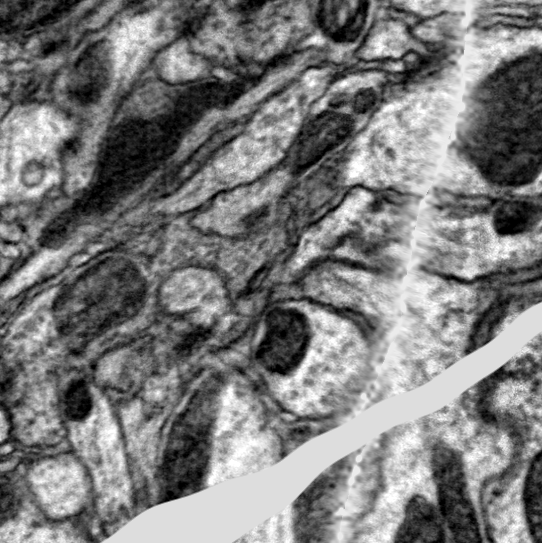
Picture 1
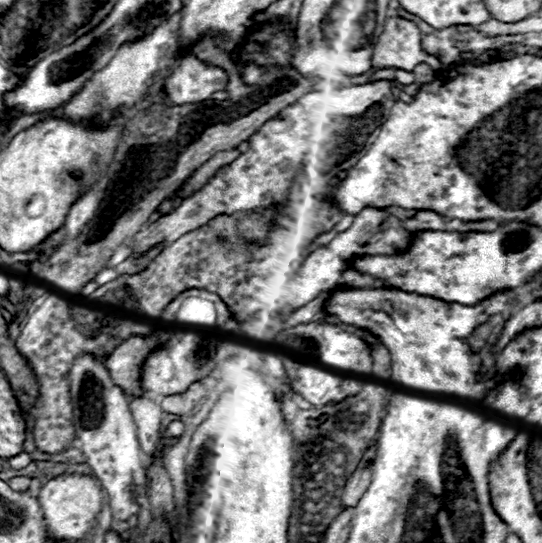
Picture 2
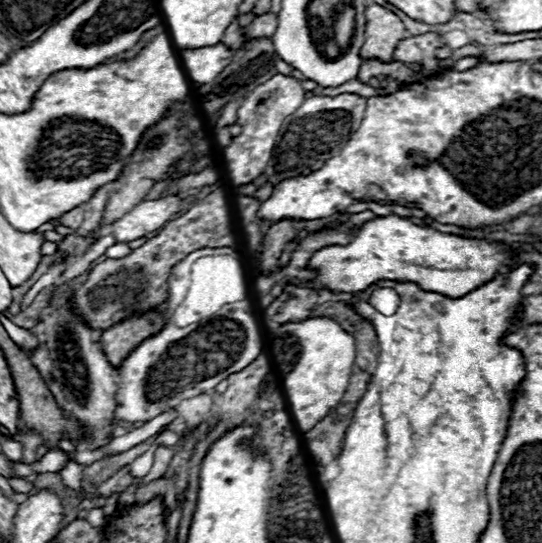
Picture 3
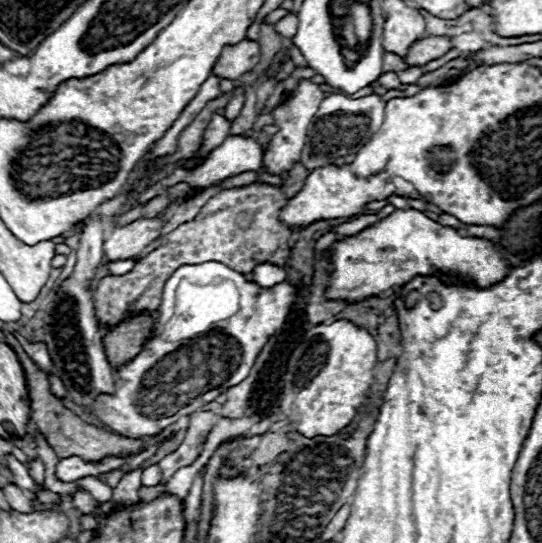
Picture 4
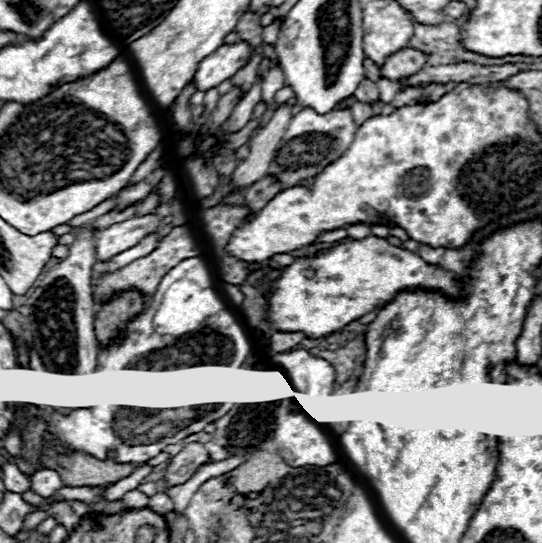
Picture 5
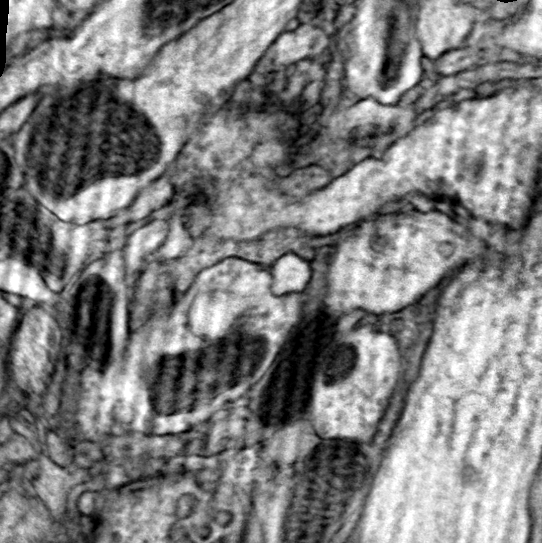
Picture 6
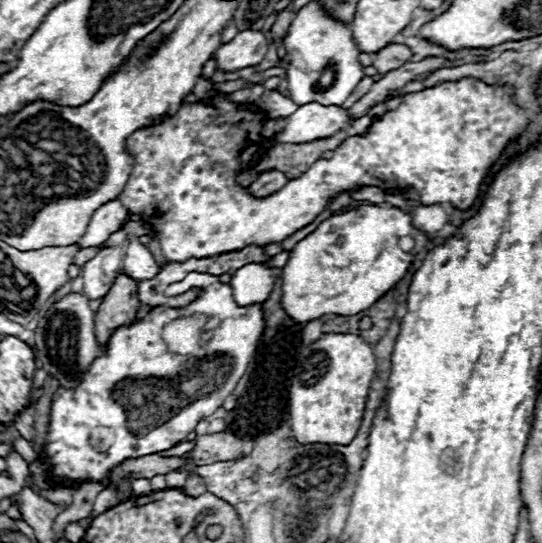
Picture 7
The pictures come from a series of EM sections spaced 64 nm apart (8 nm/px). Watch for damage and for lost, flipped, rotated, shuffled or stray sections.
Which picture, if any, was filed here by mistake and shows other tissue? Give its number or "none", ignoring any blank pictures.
none

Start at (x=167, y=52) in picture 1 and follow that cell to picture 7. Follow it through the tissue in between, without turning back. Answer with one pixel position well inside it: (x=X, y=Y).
(x=248, y=49)

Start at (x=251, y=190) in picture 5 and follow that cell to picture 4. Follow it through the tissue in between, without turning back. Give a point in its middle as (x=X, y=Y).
(x=296, y=180)

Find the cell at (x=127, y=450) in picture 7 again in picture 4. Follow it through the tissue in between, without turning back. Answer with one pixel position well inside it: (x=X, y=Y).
(x=168, y=380)

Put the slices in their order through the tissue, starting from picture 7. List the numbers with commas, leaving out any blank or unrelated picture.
7, 6, 5, 4, 3, 2, 1

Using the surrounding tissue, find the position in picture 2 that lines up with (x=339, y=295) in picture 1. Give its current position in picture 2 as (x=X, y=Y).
(x=348, y=317)

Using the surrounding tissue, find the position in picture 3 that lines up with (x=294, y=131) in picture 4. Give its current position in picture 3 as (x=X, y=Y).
(x=265, y=134)

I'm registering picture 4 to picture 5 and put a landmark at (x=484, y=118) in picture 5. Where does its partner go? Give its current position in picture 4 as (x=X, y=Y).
(x=504, y=98)

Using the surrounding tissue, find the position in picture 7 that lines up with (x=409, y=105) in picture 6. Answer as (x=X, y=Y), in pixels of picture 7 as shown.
(x=355, y=102)

